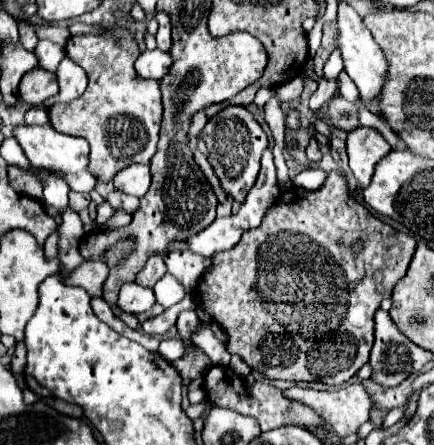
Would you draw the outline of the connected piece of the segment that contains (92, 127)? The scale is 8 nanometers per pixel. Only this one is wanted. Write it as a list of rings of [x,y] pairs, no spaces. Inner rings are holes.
[[[109,28],[107,34],[95,36],[95,34],[81,34],[81,36],[71,36],[65,44],[65,54],[79,64],[87,72],[87,90],[79,100],[73,100],[71,104],[55,104],[49,110],[49,122],[55,130],[71,136],[81,136],[89,142],[91,146],[91,162],[87,170],[103,182],[109,182],[119,170],[139,162],[139,164],[149,164],[149,160],[155,154],[157,140],[159,140],[159,124],[161,124],[161,92],[159,92],[159,82],[157,80],[145,80],[137,76],[133,62],[137,60],[139,46],[135,42],[135,36],[125,30],[125,28]]]

